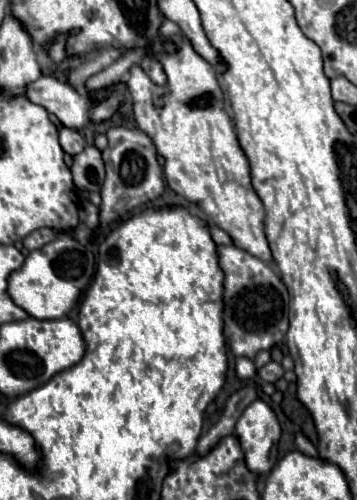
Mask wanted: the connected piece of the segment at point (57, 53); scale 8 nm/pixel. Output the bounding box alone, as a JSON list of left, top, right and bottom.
[49,36,67,64]

